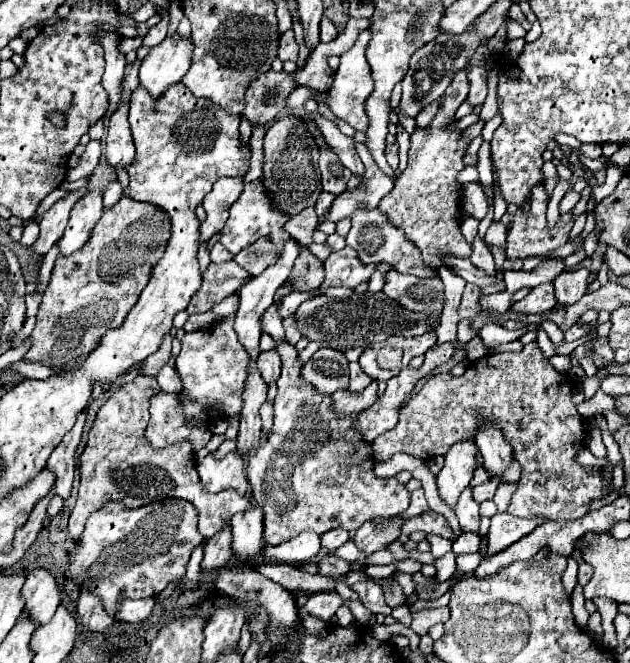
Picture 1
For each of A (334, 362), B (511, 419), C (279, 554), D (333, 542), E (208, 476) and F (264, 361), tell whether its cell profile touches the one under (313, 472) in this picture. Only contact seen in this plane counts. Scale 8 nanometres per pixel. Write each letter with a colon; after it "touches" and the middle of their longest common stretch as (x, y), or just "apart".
A: touches (311, 384)
B: touches (371, 452)
C: touches (293, 536)
D: touches (336, 528)
E: touches (245, 473)
F: touches (281, 363)

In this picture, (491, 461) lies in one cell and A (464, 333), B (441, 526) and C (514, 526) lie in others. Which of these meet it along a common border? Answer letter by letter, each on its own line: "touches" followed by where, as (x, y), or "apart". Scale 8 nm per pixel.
A: apart
B: apart
C: apart

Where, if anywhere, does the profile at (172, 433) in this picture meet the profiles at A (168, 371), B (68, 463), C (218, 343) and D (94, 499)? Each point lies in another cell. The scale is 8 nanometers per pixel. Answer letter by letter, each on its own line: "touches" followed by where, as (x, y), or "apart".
A: touches (170, 392)
B: apart
C: touches (181, 407)
D: touches (167, 444)

